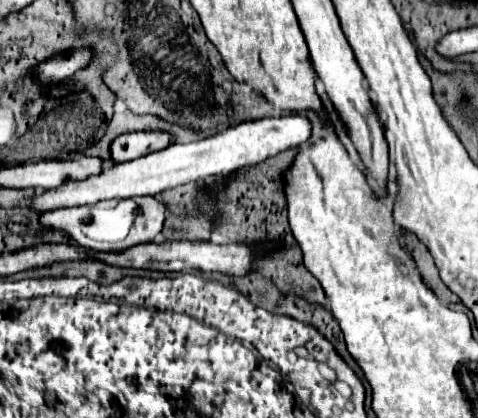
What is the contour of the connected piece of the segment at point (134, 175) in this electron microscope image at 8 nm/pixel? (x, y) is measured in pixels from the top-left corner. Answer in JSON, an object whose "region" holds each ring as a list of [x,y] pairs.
{"region":[[[280,116],[280,118],[260,118],[260,120],[248,120],[230,126],[224,132],[218,132],[216,136],[204,138],[200,142],[190,144],[172,144],[160,152],[152,152],[148,156],[114,164],[112,168],[100,172],[98,176],[90,176],[82,182],[66,182],[64,186],[56,190],[46,190],[32,198],[30,208],[36,208],[40,212],[56,210],[56,208],[70,208],[70,206],[82,206],[82,204],[96,204],[106,198],[130,198],[130,196],[144,196],[144,194],[160,194],[164,190],[184,186],[190,182],[198,182],[212,174],[228,174],[234,170],[242,170],[254,164],[260,164],[268,160],[270,156],[276,156],[278,152],[296,148],[310,140],[312,134],[312,122],[302,116]]]}

